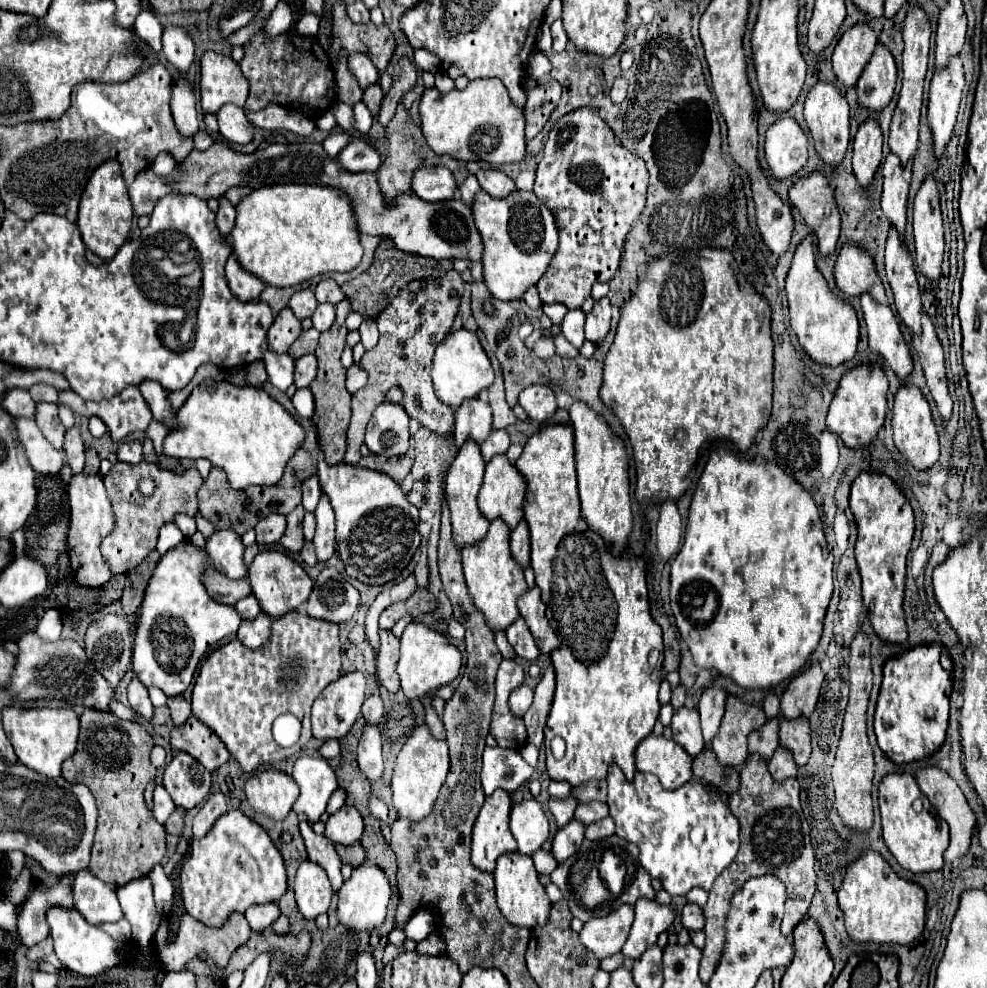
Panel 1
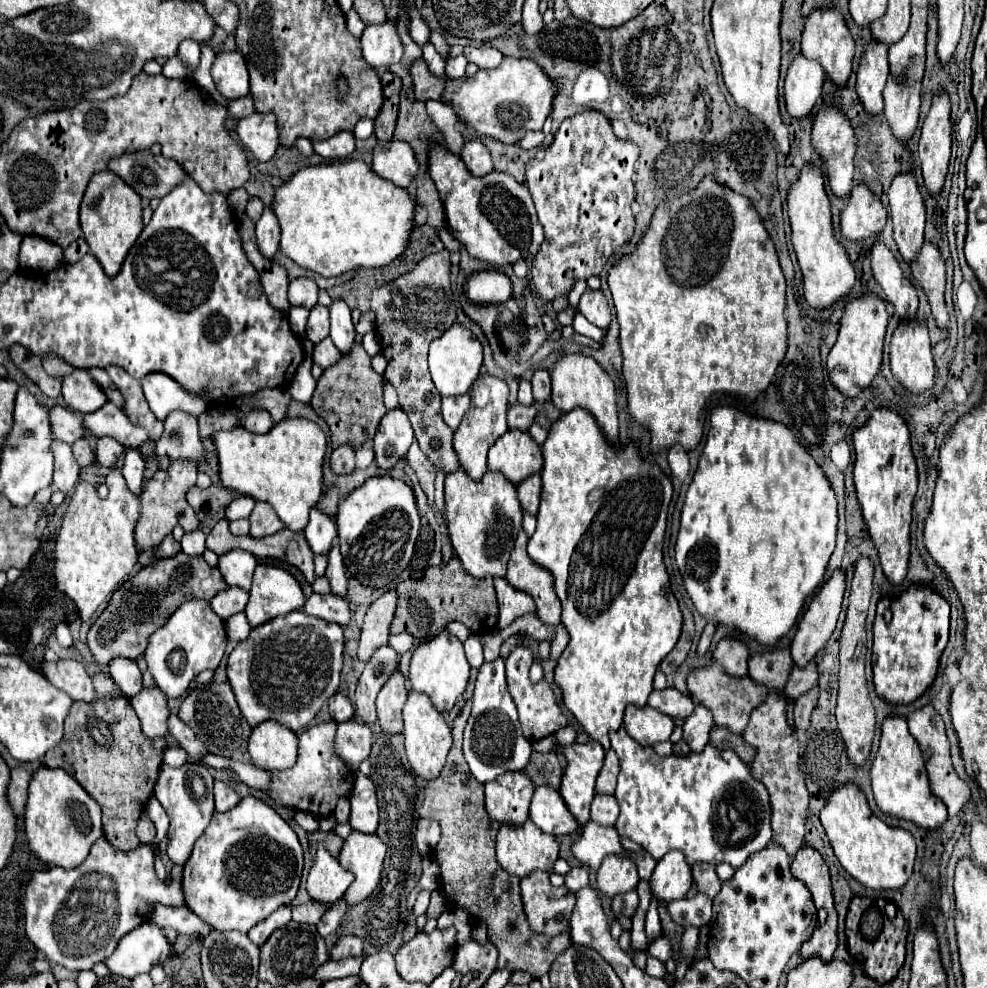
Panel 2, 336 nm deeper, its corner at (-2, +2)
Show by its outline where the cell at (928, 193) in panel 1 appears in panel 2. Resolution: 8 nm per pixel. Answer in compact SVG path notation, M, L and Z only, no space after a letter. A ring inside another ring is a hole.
M939 93L933 97L931 111L923 123L921 139L919 139L919 161L921 161L921 173L923 173L923 189L929 193L929 197L939 197L949 157L951 157L951 101L949 95Z

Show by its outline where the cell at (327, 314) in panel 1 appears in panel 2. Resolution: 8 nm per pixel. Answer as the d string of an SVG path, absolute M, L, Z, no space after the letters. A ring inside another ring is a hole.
M315 305L311 309L309 321L307 321L307 333L305 337L313 343L319 343L329 335L329 309L323 305Z

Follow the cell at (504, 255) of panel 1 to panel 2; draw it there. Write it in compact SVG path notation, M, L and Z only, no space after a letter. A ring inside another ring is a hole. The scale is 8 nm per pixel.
M473 139L465 143L461 157L447 149L433 149L429 153L429 171L445 205L447 225L473 259L493 267L507 267L519 259L531 261L537 255L543 243L543 227L537 219L529 189L509 173L493 171L489 149L481 141Z

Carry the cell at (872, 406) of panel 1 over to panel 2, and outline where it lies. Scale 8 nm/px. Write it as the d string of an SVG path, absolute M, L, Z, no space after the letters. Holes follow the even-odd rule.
M865 295L859 299L851 299L843 311L841 327L837 343L831 347L827 357L829 381L841 395L855 399L861 391L865 391L871 381L877 377L881 359L883 359L883 341L885 341L885 327L887 327L887 309L881 299L875 295Z

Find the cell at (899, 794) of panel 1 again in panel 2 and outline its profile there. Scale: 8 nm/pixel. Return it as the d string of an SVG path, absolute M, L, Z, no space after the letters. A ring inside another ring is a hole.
M901 717L885 719L883 733L881 733L881 745L879 745L879 751L871 767L871 781L873 781L873 793L875 793L877 807L883 813L895 819L907 819L925 831L935 831L947 821L947 807L941 801L937 801L937 797L933 797L929 789L921 749L917 741L911 737L905 719Z

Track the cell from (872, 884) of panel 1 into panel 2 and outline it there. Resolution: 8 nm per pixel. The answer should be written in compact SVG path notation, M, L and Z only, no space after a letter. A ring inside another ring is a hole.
M845 785L829 797L829 803L821 811L821 823L841 867L863 887L873 891L899 891L907 885L913 875L915 839L909 831L887 827L877 819L857 785Z

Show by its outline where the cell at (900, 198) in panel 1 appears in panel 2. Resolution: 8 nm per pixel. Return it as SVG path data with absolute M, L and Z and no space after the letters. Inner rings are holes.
M889 77L887 87L883 91L885 119L891 127L893 137L903 145L911 141L917 129L919 93L921 93L921 83L909 85L909 89L905 89L905 85L897 85L893 77Z

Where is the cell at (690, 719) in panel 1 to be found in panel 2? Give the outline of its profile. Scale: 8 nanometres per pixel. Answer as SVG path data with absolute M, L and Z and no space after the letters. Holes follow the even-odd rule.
M697 705L695 711L683 723L683 741L691 747L691 751L701 751L709 741L709 731L713 729L713 717L709 709Z

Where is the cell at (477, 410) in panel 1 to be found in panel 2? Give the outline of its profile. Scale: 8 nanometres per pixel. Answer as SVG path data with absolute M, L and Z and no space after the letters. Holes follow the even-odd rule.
M469 393L465 395L455 395L455 397L443 397L441 401L441 415L443 415L443 421L455 431L459 427L459 423L463 421L465 413L469 411L471 407L471 397Z

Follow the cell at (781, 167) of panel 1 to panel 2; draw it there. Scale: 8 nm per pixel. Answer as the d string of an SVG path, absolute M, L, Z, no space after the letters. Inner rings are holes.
M801 55L791 63L787 77L785 77L785 107L793 119L803 119L811 113L815 101L821 95L825 75L821 65L809 61Z

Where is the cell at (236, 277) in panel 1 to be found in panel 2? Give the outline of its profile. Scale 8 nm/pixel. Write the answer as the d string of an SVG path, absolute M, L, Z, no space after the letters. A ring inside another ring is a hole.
M265 207L261 219L257 221L255 235L257 235L259 253L265 259L273 259L273 255L279 249L279 229L277 229L277 219L273 217L273 211L269 207Z

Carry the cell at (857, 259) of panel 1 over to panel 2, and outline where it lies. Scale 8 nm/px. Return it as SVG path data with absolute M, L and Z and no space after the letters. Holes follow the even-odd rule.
M857 185L851 191L849 203L841 213L841 233L849 241L865 241L869 237L877 237L887 221L887 211L883 205L865 189L865 185Z

